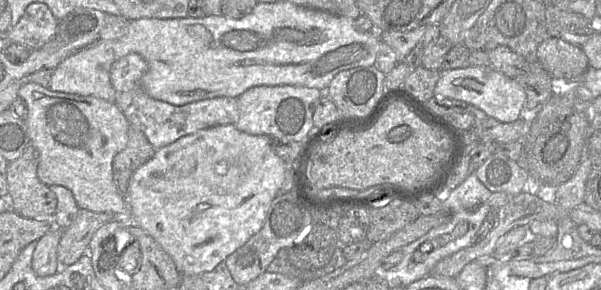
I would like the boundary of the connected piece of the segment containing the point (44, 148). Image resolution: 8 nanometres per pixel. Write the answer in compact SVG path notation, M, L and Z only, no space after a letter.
M37 83L22 85L17 95L27 106L24 122L30 144L38 151L39 180L68 188L80 209L130 217L126 198L114 183L113 161L126 148L131 125L115 102L56 92Z

